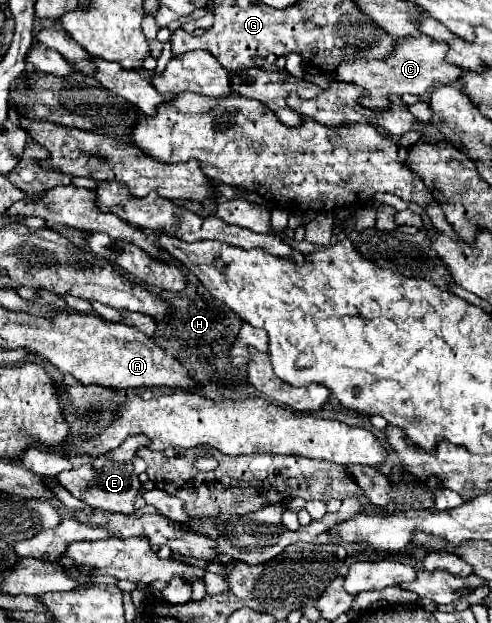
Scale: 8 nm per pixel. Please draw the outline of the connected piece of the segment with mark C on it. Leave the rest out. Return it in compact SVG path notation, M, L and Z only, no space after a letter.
M427 35L407 37L403 41L397 41L395 53L391 59L387 59L387 61L363 61L363 59L345 61L343 65L339 65L339 69L331 77L337 81L355 83L355 85L363 87L365 91L369 91L371 95L363 97L361 105L367 105L369 109L381 109L381 107L387 109L391 97L403 97L403 95L423 97L425 93L429 93L435 87L449 85L449 83L455 83L457 79L461 79L461 75L465 71L457 65L447 63L445 55L447 55L447 43L435 41Z

